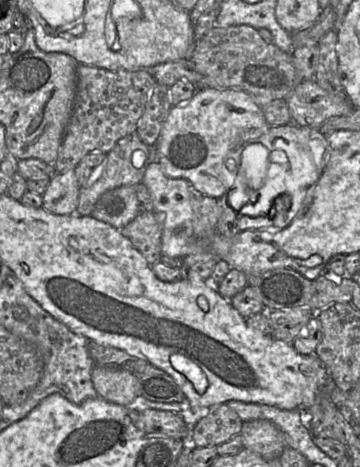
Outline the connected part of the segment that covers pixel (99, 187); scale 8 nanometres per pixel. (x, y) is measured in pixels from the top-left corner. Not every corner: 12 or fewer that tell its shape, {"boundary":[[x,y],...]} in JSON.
{"boundary":[[136,131],[108,152],[80,187],[76,214],[91,215],[108,190],[141,183],[150,146]]}

